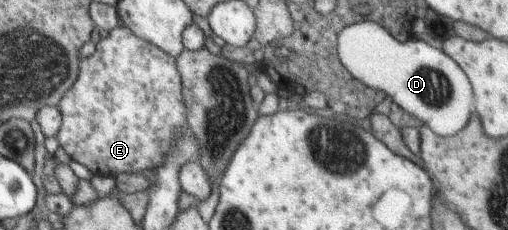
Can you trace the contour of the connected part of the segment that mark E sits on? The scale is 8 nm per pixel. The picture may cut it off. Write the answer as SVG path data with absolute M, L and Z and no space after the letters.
M126 26L117 27L109 33L109 37L102 39L97 45L97 50L93 55L85 59L80 59L78 64L78 77L75 84L63 95L61 102L57 105L62 118L62 125L57 133L56 139L62 150L75 162L86 166L93 174L100 176L114 177L120 173L142 172L146 169L156 169L164 160L166 153L172 148L174 139L179 134L187 132L187 109L184 103L182 78L176 67L176 59L164 53L153 43L140 39L132 33Z

